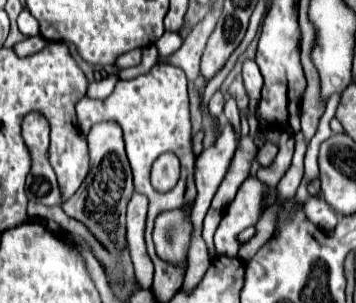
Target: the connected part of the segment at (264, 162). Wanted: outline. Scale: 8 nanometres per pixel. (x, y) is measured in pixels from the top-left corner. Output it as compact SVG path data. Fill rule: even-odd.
M266 141L260 151L258 151L258 161L262 167L268 167L274 161L274 155L278 153L278 145L274 145L272 141Z

